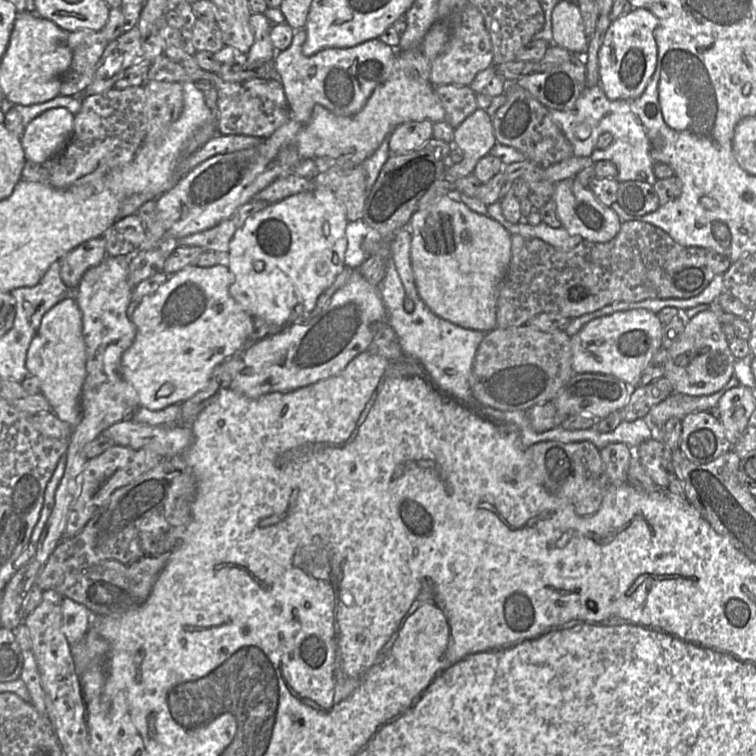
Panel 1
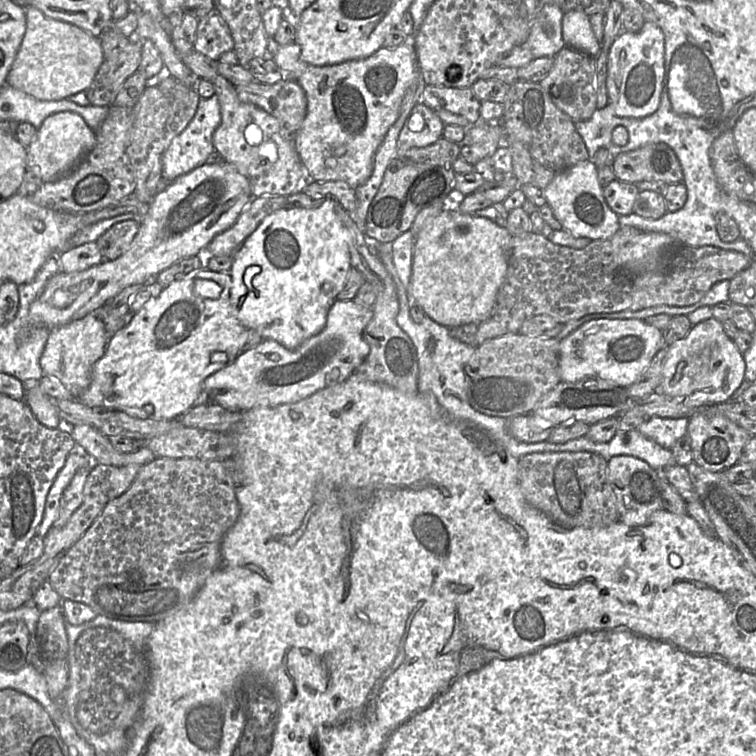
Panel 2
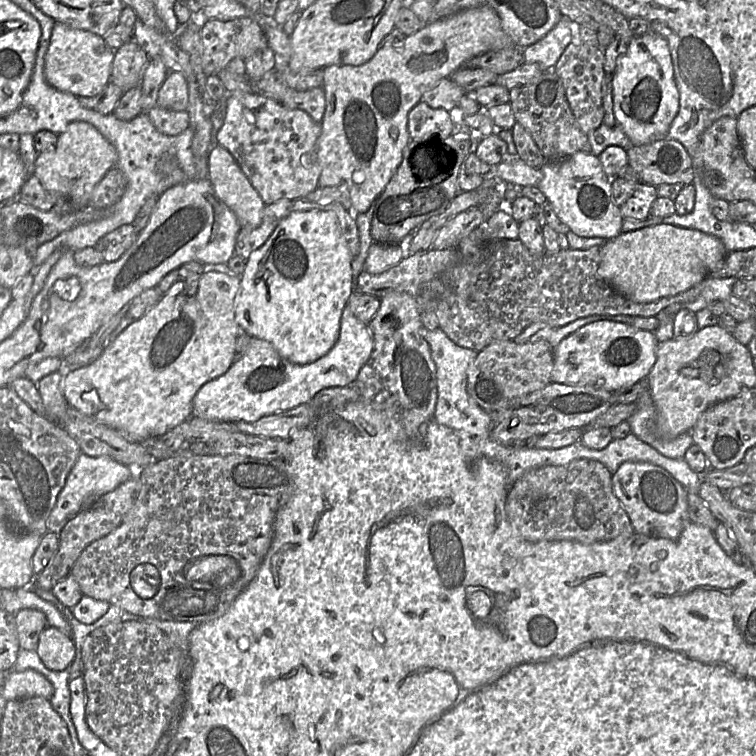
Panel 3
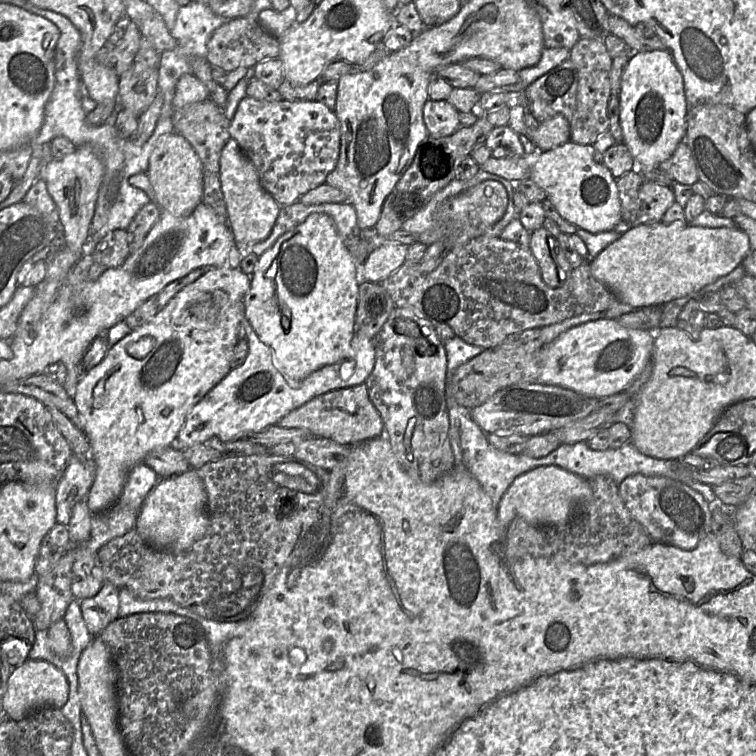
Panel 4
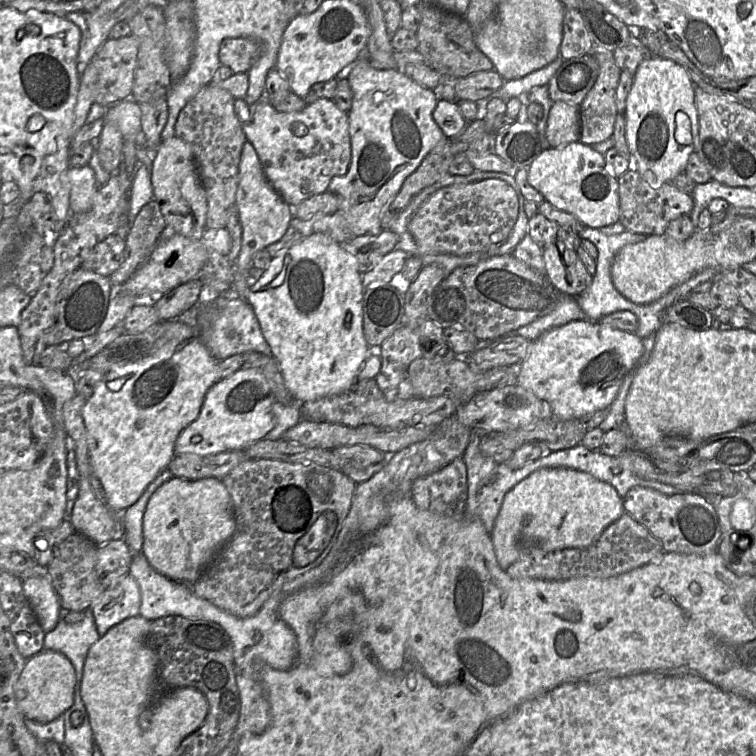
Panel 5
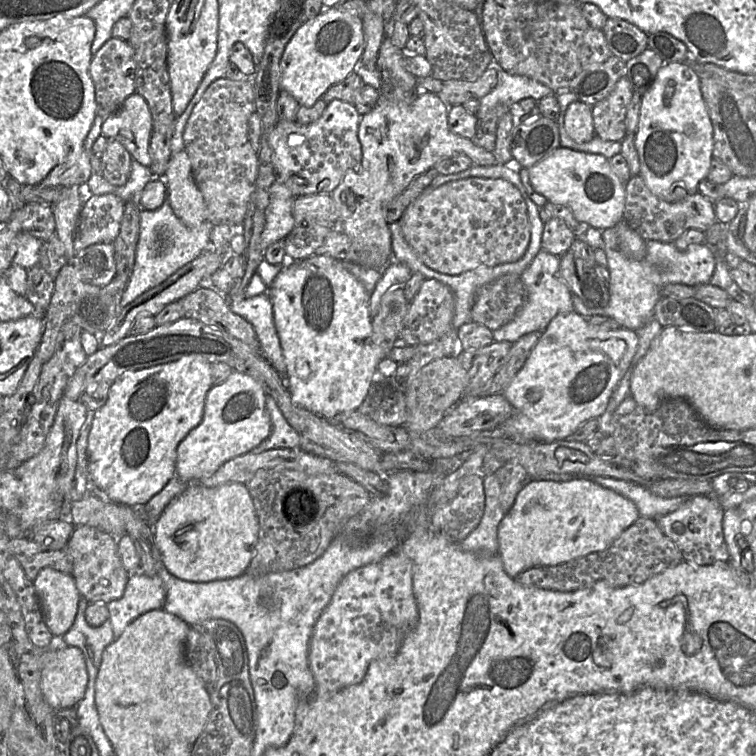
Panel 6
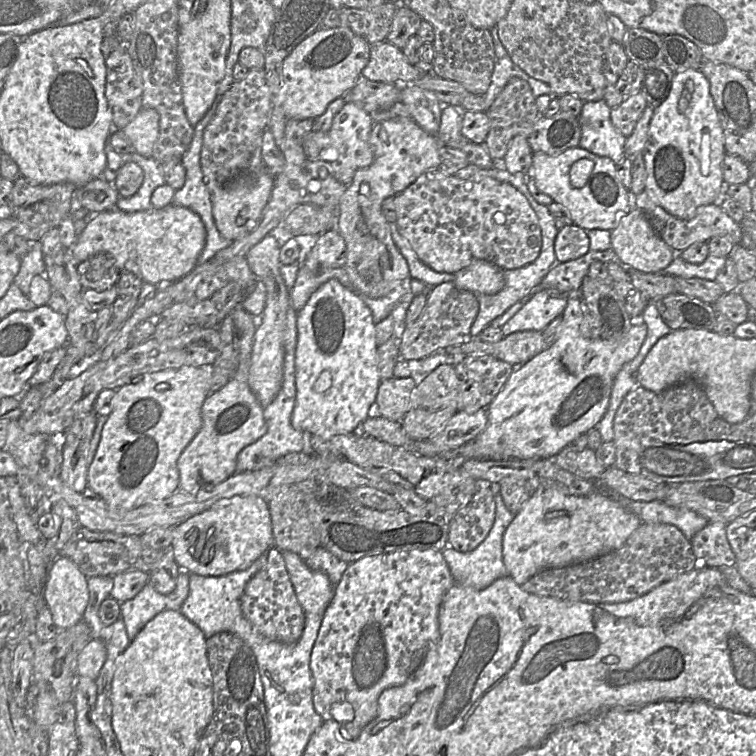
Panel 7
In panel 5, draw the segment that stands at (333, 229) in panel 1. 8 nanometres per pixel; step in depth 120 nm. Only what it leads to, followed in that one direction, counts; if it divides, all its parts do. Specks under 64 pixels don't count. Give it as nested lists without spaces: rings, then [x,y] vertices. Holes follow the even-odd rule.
[[[314,233],[272,257],[262,276],[250,287],[248,303],[278,362],[285,386],[301,402],[314,401],[349,390],[372,352],[363,333],[362,273],[357,260],[324,233]]]

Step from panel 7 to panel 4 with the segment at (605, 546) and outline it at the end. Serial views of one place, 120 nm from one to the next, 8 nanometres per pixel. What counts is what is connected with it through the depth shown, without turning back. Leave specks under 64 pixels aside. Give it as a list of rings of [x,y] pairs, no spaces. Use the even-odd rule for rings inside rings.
[[[542,466],[521,474],[507,488],[497,508],[501,535],[515,518],[535,526],[562,526],[571,519],[580,503],[591,496],[587,479],[557,466]]]

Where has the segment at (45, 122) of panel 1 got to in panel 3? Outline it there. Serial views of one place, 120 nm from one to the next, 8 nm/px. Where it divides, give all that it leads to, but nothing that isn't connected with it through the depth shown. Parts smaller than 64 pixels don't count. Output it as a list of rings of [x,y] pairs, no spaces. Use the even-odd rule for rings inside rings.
[[[83,121],[71,122],[57,136],[53,148],[38,153],[33,174],[47,191],[66,198],[73,209],[85,209],[95,186],[116,165],[116,150],[94,126]]]

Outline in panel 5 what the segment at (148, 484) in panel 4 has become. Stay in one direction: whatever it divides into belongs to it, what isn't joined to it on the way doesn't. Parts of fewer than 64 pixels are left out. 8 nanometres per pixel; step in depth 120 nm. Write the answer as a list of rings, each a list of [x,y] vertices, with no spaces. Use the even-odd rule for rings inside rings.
[[[165,469],[146,487],[140,498],[119,515],[122,523],[122,539],[128,544],[134,553],[142,551],[143,544],[143,515],[149,498],[163,483],[173,477],[173,474]]]

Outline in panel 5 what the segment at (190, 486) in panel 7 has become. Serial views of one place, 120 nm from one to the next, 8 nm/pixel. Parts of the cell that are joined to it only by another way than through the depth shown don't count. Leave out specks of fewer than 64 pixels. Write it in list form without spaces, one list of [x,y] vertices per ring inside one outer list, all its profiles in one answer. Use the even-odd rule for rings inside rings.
[[[242,367],[209,388],[199,416],[177,437],[175,454],[206,456],[228,450],[245,450],[251,444],[264,439],[273,429],[276,416],[286,416],[291,412],[291,405],[291,402],[276,400],[261,371],[253,367]]]

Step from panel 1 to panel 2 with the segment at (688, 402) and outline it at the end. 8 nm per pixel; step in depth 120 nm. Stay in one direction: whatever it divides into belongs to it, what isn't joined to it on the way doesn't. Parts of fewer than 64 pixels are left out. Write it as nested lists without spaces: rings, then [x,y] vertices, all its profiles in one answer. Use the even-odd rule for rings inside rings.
[[[651,417],[637,429],[647,438],[670,450],[676,441],[687,433],[689,420],[689,418]]]

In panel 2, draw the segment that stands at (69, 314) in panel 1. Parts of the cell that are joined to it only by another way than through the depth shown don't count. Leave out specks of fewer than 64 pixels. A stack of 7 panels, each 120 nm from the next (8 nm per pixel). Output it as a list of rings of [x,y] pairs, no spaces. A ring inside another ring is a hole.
[[[88,314],[81,319],[50,330],[40,357],[43,376],[59,379],[67,390],[74,396],[78,396],[89,386],[92,367],[105,354],[111,337],[106,332],[104,323],[95,314]],[[80,424],[68,427],[75,442],[87,451],[93,462],[113,466],[129,464],[144,466],[156,459],[154,453],[147,447],[126,453],[117,451],[109,437],[90,425]]]

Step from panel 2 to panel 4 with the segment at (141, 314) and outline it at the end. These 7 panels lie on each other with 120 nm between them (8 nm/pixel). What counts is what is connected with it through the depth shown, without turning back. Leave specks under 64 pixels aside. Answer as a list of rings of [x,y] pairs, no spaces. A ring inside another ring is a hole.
[[[239,268],[205,269],[201,277],[181,289],[149,322],[111,345],[104,359],[79,380],[73,401],[95,464],[95,478],[85,497],[93,514],[118,502],[129,471],[142,463],[149,452],[173,446],[192,408],[230,372],[234,348],[240,339],[243,299],[250,288],[250,277]],[[145,339],[153,342],[145,357],[135,358],[128,353],[131,343]]]

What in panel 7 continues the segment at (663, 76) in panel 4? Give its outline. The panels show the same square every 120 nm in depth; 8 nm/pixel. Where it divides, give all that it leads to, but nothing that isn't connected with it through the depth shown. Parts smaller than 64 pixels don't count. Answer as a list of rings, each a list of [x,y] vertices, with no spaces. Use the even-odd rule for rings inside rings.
[[[700,69],[675,71],[668,97],[655,107],[647,143],[643,152],[646,188],[650,196],[666,211],[681,219],[691,219],[700,206],[718,203],[724,184],[722,162],[726,156],[721,121],[710,93],[710,84]]]

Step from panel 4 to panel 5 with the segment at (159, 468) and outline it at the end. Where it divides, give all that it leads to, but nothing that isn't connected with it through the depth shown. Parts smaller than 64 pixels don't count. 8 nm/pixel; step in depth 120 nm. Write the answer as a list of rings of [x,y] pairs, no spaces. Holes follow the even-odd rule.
[[[228,450],[213,455],[176,454],[167,469],[173,476],[188,480],[222,479],[232,469],[250,457],[244,451]]]

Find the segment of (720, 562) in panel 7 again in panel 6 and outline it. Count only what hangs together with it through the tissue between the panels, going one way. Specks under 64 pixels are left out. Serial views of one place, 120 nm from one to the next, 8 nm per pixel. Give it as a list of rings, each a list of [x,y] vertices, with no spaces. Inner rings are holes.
[[[695,495],[676,511],[652,518],[662,532],[669,537],[683,554],[683,563],[710,566],[716,563],[728,563],[729,552],[723,532],[724,510],[713,495]]]

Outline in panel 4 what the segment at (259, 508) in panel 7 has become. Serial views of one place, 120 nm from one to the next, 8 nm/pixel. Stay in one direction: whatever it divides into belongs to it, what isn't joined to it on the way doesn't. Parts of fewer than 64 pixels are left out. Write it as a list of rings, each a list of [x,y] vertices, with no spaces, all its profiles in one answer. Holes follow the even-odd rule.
[[[196,469],[165,478],[146,496],[136,522],[136,531],[149,546],[159,550],[184,551],[202,539],[210,524],[207,494]]]

